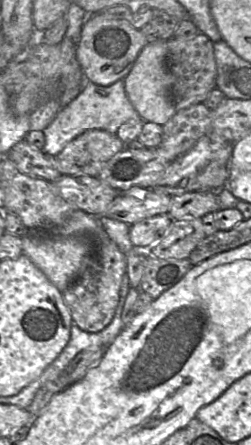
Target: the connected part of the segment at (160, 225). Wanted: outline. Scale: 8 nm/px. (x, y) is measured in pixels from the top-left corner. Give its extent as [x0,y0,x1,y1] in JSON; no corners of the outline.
[130,214,173,249]

